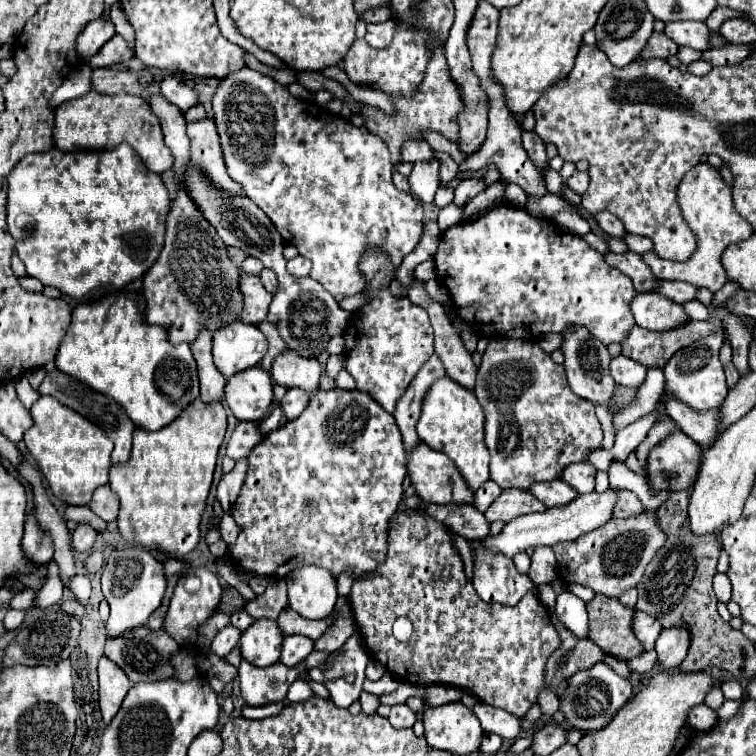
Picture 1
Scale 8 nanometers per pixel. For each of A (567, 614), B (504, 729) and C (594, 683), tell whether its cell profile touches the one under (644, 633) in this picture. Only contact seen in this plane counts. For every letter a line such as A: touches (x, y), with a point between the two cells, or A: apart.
A: apart
B: apart
C: apart

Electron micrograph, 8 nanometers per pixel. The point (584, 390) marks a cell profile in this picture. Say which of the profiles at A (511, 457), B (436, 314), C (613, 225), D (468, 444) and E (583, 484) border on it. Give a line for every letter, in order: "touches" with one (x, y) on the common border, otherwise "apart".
A: touches (572, 390)
B: apart
C: apart
D: apart
E: apart

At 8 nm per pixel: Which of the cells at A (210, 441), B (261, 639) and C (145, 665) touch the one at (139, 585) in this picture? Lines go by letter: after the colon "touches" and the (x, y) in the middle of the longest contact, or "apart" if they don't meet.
A: touches (140, 545)
B: apart
C: touches (126, 630)

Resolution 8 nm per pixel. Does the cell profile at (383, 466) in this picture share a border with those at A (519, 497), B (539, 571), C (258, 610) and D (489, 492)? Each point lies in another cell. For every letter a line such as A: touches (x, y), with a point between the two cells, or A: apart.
A: apart
B: apart
C: touches (278, 576)
D: apart

